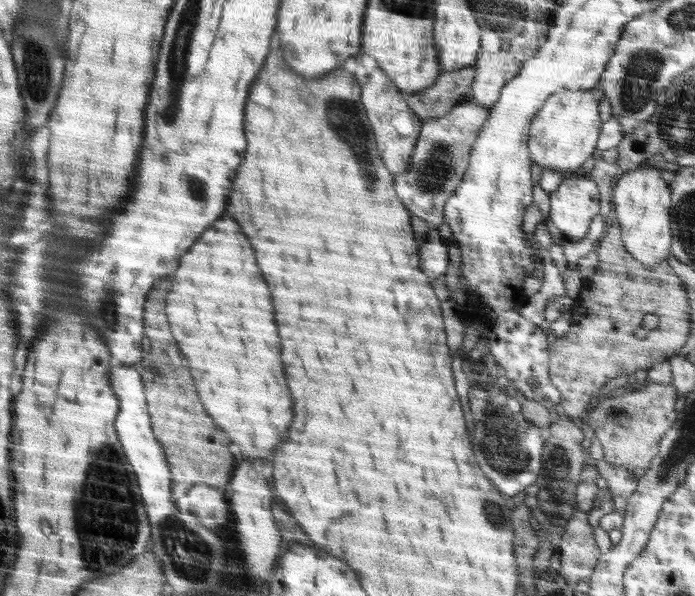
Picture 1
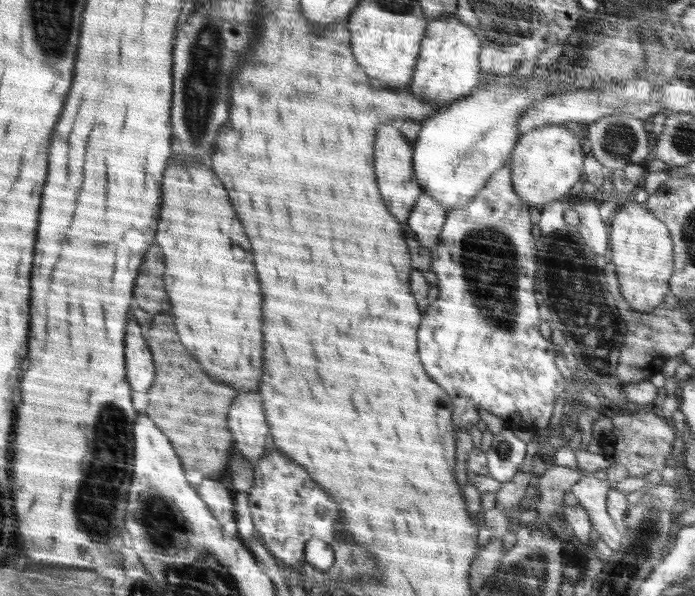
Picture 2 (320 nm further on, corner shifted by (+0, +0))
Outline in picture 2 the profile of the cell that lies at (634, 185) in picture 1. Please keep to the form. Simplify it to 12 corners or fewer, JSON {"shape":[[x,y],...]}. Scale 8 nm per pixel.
{"shape":[[628,201],[610,218],[610,256],[636,312],[662,305],[668,227]]}

